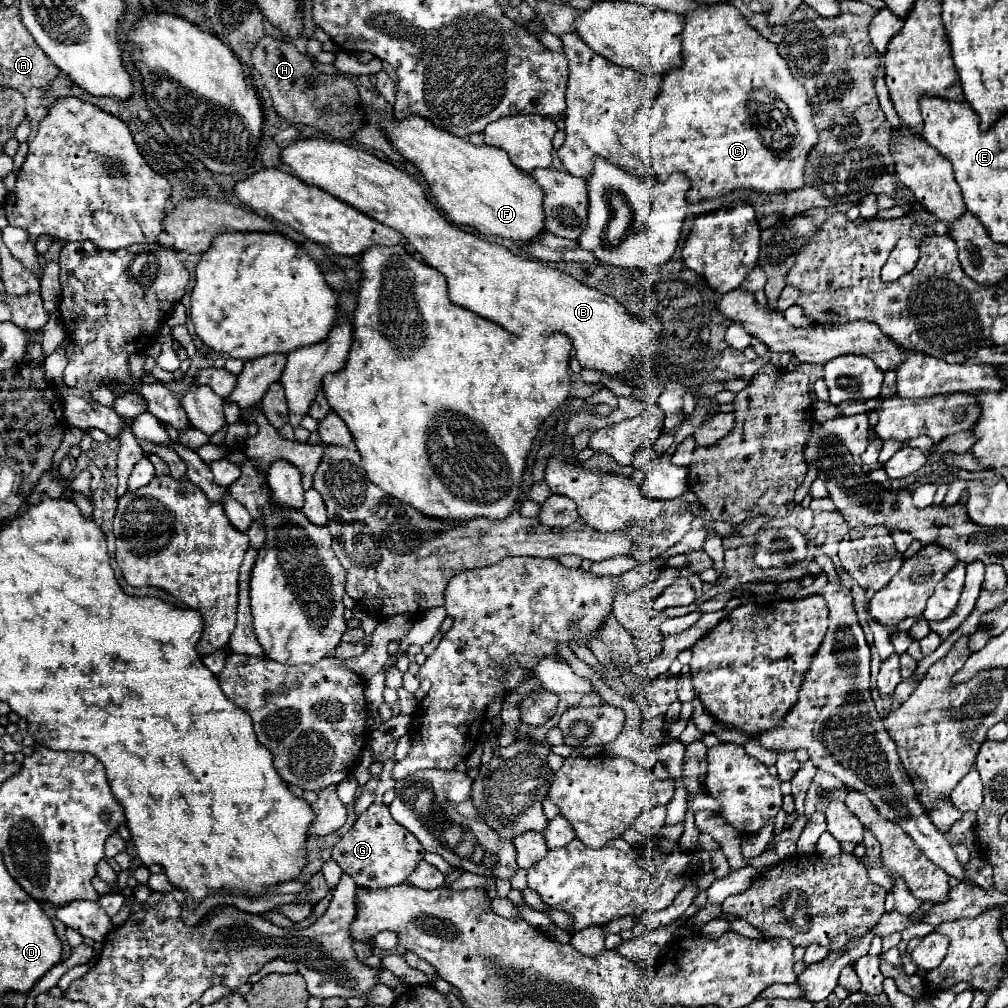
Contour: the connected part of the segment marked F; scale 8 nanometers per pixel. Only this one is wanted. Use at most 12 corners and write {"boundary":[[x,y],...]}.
{"boundary":[[380,118],[454,224],[518,246],[542,188],[504,150]]}

